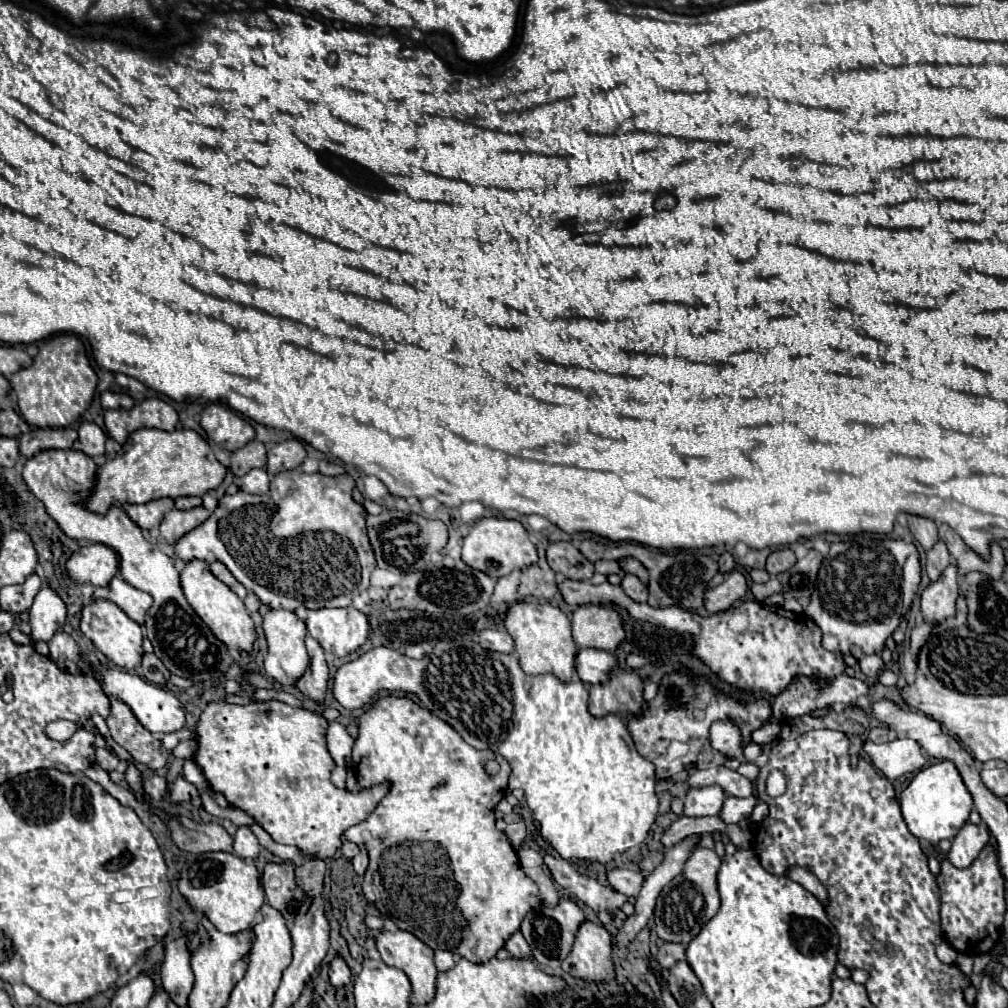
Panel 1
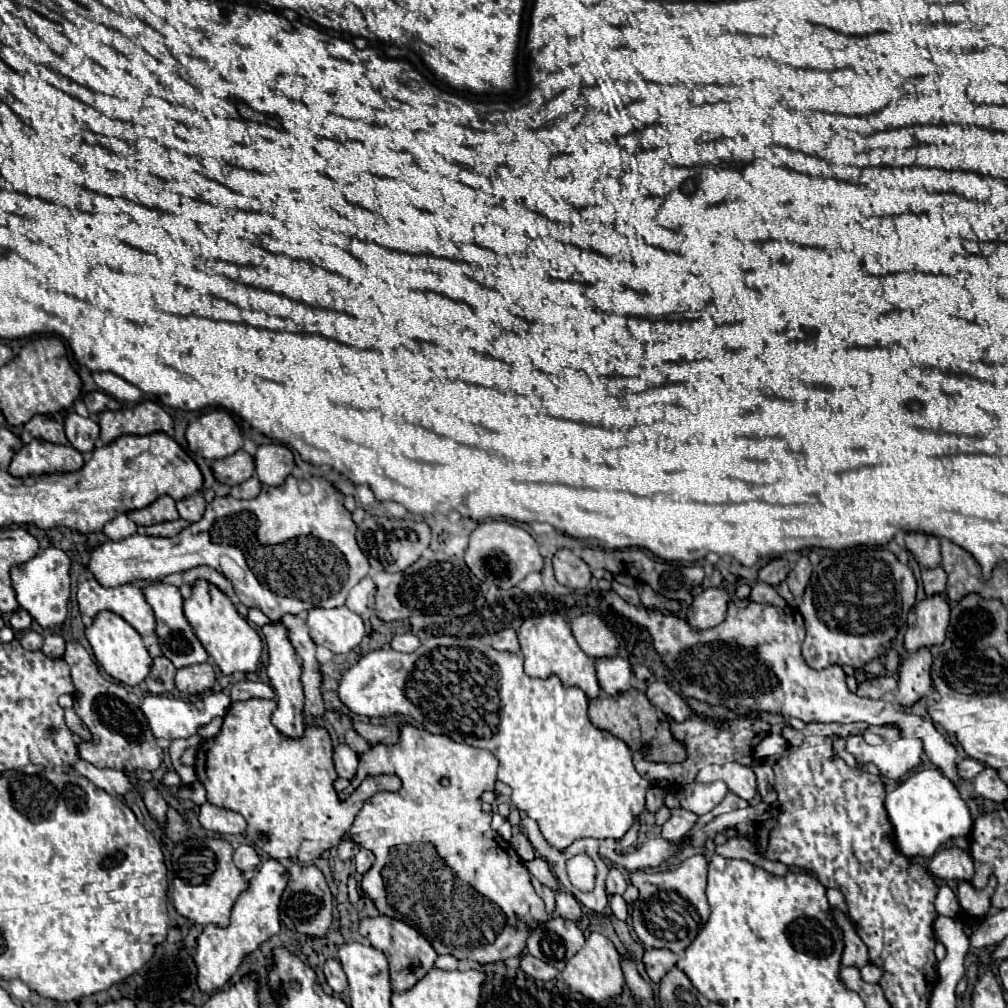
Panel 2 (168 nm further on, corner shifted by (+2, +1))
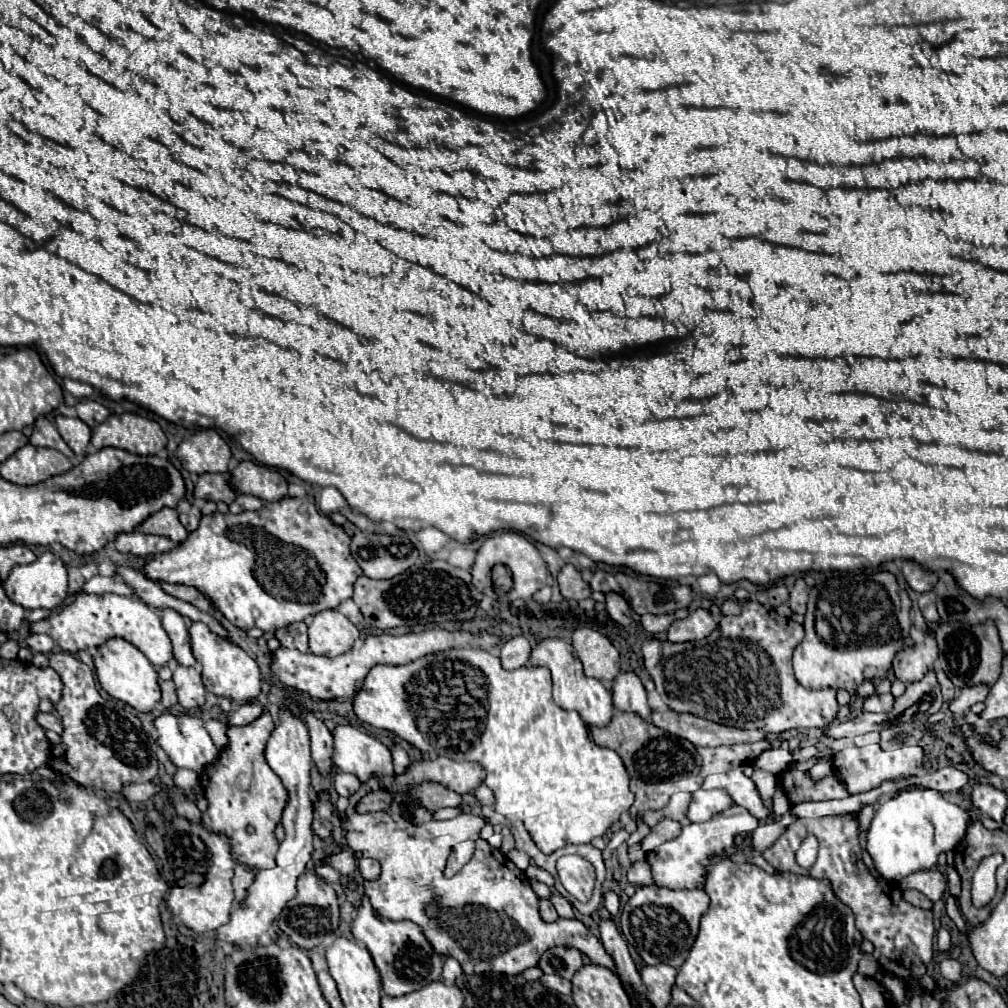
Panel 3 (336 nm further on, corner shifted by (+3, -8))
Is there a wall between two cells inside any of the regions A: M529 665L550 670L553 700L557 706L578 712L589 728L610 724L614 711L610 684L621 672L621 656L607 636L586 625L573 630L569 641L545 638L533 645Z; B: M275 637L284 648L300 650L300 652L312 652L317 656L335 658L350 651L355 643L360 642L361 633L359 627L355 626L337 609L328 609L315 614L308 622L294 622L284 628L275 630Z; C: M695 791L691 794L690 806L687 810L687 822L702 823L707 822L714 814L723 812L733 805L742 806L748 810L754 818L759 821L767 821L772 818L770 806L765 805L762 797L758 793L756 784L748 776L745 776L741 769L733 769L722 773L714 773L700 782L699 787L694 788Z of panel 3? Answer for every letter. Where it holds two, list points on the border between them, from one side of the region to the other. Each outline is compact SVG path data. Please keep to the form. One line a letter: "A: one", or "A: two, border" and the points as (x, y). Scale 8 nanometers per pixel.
A: two, border (570, 640), (582, 666), (582, 671), (589, 677), (599, 679), (609, 685)
B: two, border (308, 622), (306, 633), (309, 650)
C: two, border (698, 787), (703, 789), (721, 788), (735, 804)

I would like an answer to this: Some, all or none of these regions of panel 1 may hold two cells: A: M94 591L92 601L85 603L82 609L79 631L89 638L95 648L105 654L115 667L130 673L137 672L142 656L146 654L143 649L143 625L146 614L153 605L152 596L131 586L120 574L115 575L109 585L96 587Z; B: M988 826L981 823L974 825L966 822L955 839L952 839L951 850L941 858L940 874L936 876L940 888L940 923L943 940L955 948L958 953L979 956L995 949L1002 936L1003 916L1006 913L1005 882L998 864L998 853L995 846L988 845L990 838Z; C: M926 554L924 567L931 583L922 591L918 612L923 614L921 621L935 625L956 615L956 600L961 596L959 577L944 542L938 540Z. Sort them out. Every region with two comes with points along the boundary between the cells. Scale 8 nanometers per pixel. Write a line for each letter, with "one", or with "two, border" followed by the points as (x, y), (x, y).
A: two, border (92, 600), (108, 599), (116, 603), (142, 626)
B: two, border (987, 845), (969, 865), (963, 868), (953, 865), (943, 857)
C: two, border (951, 563), (941, 573), (931, 583)

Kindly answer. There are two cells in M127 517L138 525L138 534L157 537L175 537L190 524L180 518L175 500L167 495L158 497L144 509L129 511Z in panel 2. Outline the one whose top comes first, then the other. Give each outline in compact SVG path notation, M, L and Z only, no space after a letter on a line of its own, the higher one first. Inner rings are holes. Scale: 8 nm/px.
M167 495L158 497L157 500L153 501L151 505L145 506L144 509L129 511L127 517L134 521L138 527L149 527L180 518L175 500Z
M183 518L175 519L175 521L164 521L149 527L138 527L138 534L157 536L157 537L175 537L182 529L186 529L190 524Z

